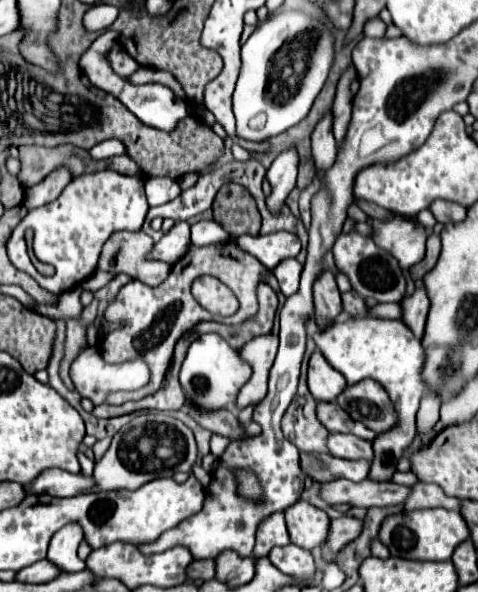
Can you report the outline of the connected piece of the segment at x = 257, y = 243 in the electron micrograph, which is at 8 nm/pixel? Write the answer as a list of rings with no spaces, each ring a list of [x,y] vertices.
[[[279,231],[271,235],[261,235],[259,239],[253,239],[251,235],[241,235],[235,239],[243,251],[255,255],[267,269],[275,269],[283,259],[297,257],[301,251],[301,243],[295,233]]]

